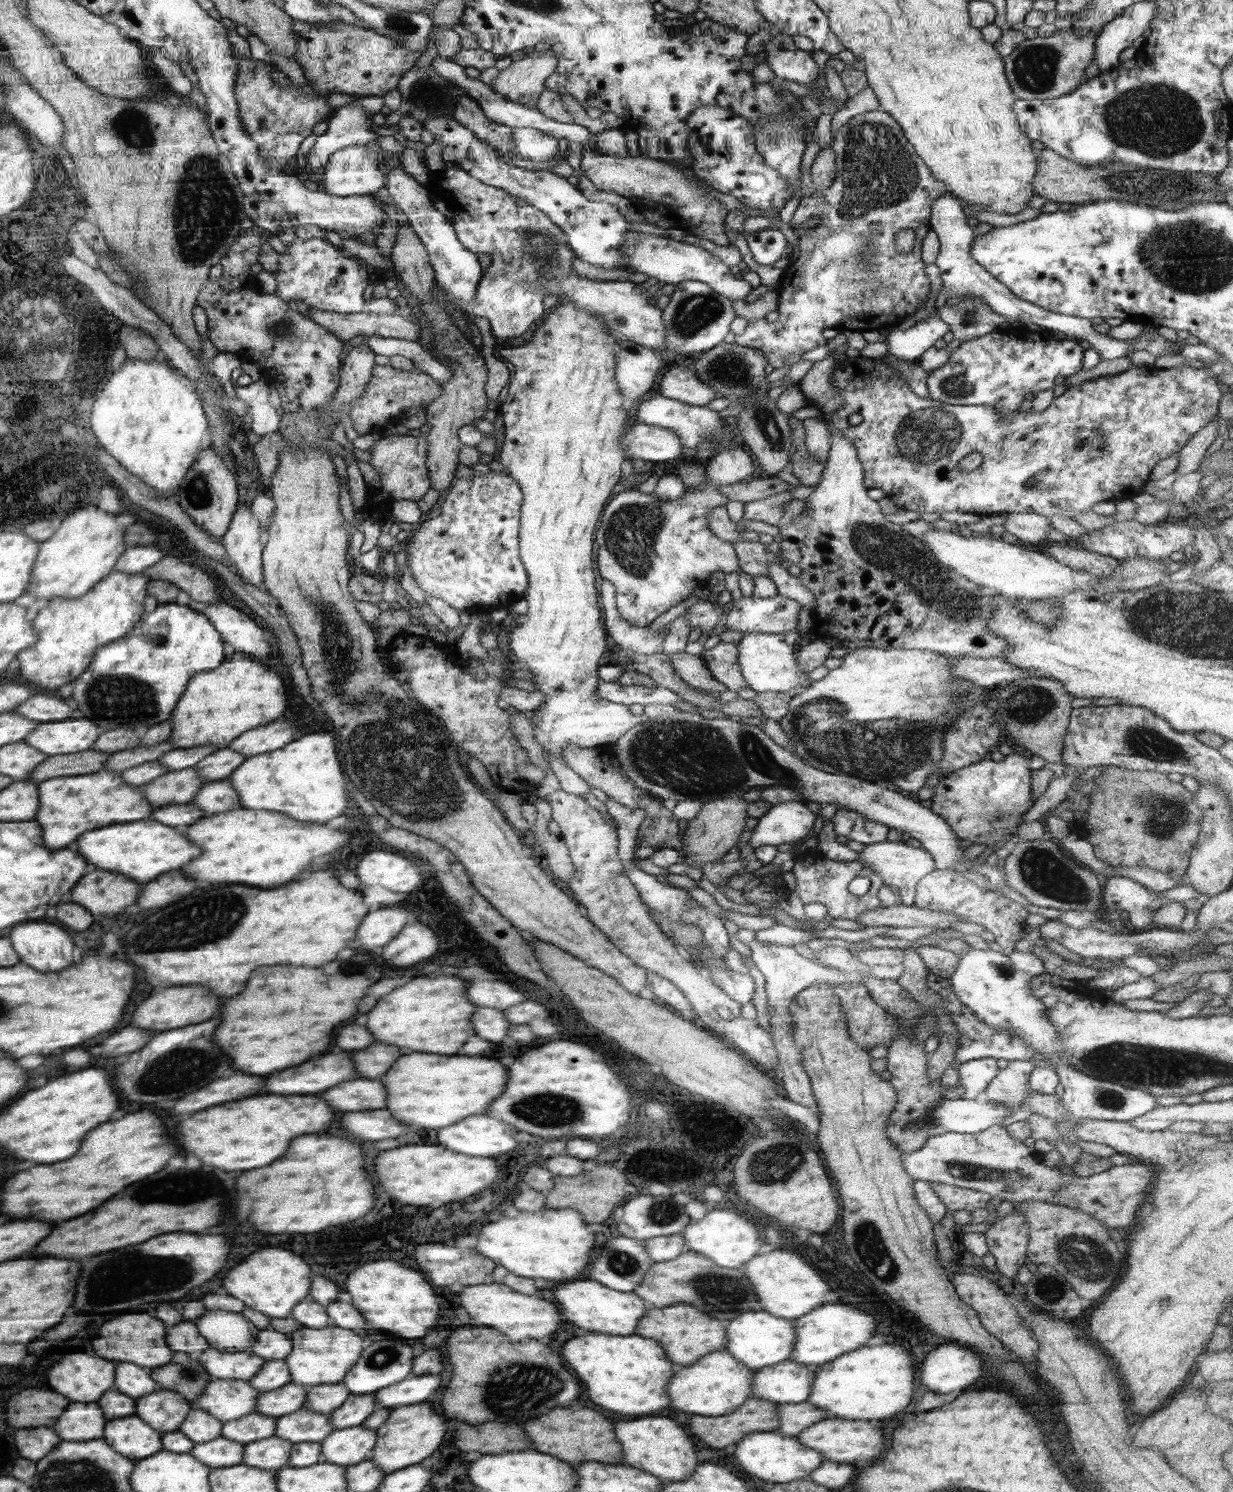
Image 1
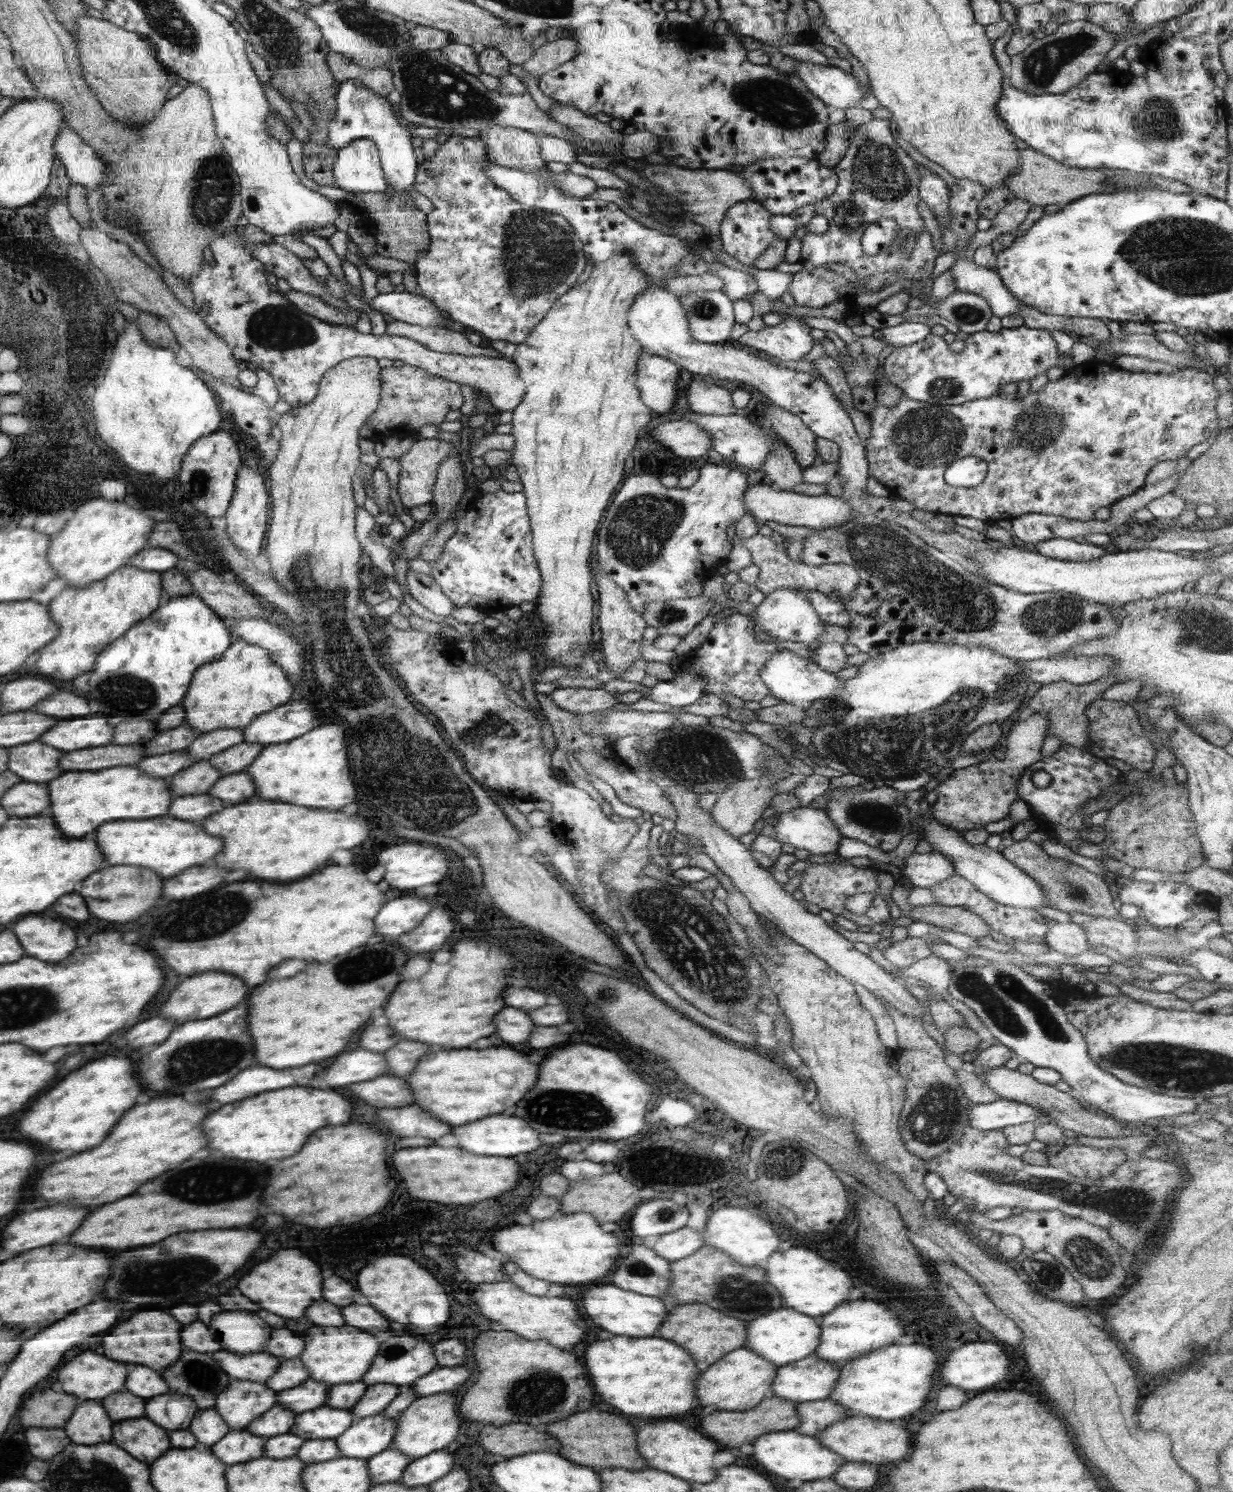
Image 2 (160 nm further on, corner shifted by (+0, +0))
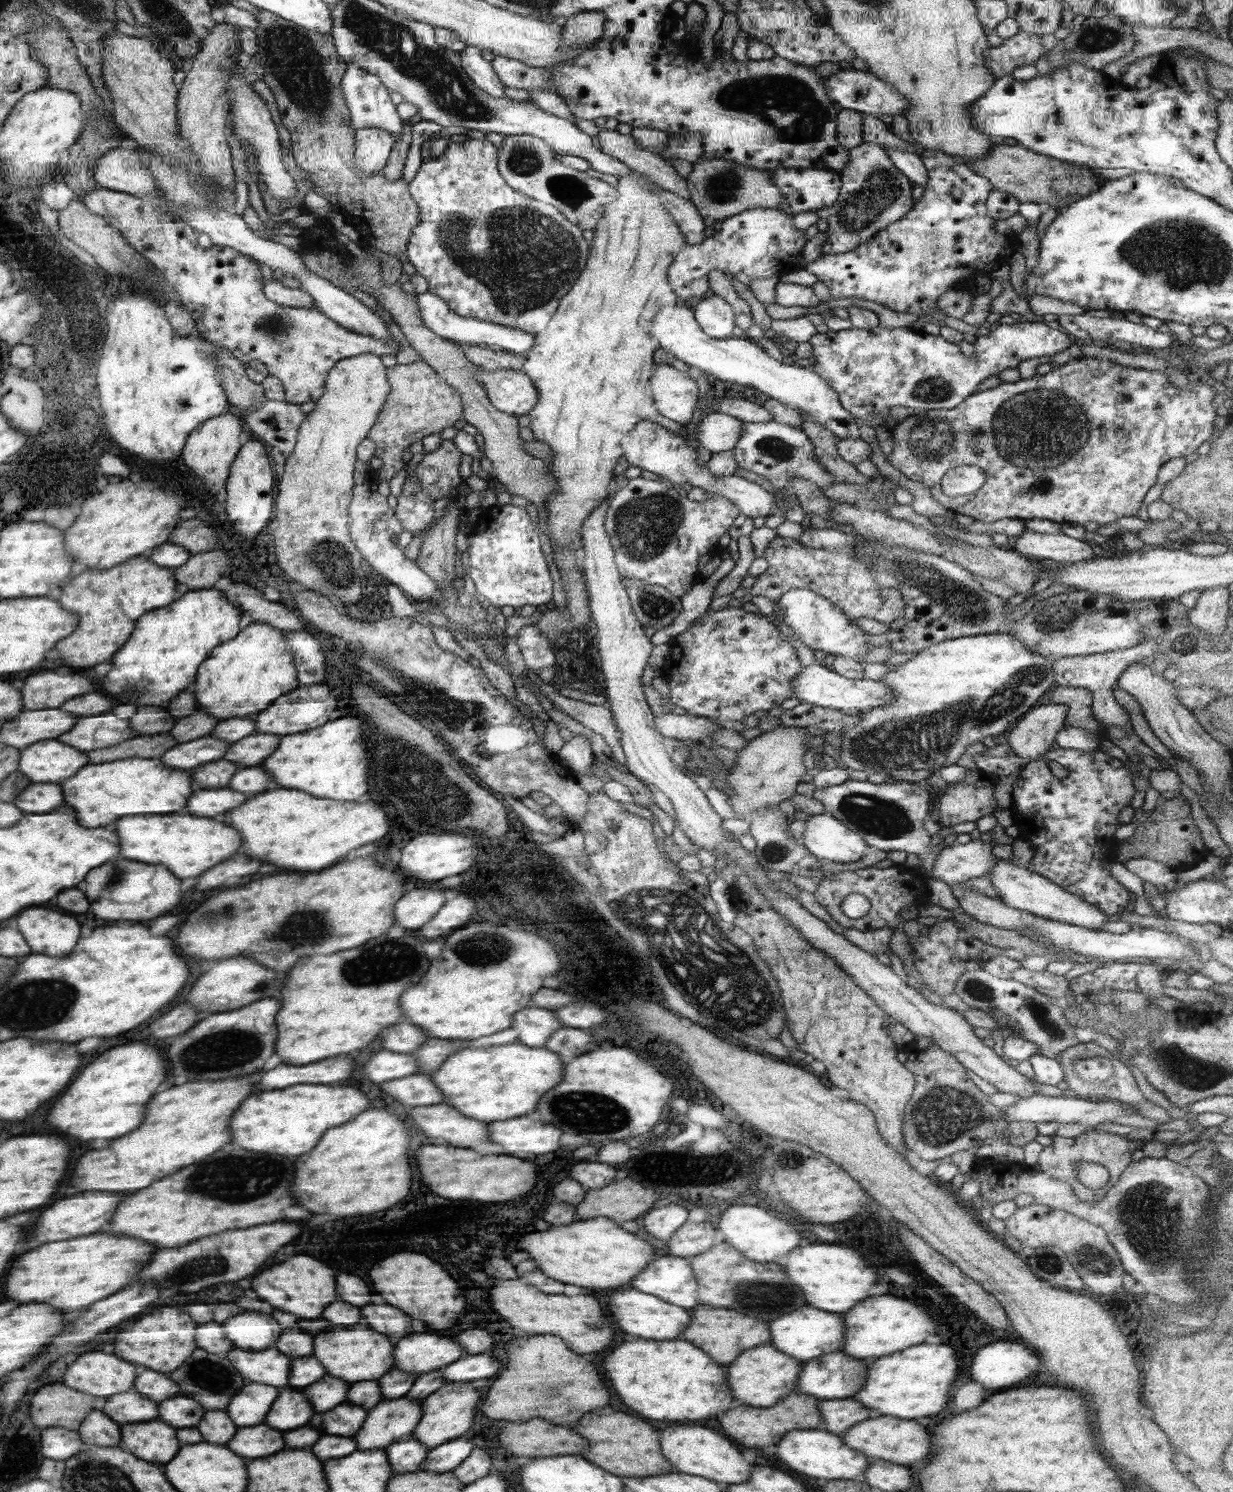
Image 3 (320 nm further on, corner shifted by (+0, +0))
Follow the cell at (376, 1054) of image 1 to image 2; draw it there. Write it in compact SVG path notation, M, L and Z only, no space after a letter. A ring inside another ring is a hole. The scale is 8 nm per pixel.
M412 1040L398 1042L394 1048L390 1048L388 1052L384 1052L386 1062L388 1062L388 1068L390 1068L390 1074L410 1076L416 1070L418 1060L428 1050L430 1050L430 1046L428 1044L422 1044L422 1042L412 1042Z

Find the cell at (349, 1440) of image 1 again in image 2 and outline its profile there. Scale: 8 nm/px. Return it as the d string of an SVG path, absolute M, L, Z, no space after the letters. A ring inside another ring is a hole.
M376 1413L355 1422L335 1439L342 1457L369 1459L393 1444L397 1419L390 1418L386 1413Z

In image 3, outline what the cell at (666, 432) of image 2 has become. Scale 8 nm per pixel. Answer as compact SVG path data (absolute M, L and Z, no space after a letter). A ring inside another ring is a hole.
M715 411L702 416L697 424L691 424L688 429L694 430L694 440L712 453L733 450L743 432L744 421L729 414Z

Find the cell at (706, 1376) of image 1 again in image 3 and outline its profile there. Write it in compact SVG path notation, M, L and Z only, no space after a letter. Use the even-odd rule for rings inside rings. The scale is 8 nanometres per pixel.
M774 1345L755 1346L744 1351L728 1366L728 1382L734 1398L742 1404L770 1408L782 1402L789 1394L798 1392L797 1382L803 1362L778 1350Z

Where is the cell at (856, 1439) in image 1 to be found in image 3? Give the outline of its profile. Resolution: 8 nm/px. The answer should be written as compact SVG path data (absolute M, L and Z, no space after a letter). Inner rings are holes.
M873 1415L864 1422L851 1426L842 1433L843 1441L848 1448L860 1450L869 1458L882 1458L896 1464L912 1464L912 1462L924 1462L930 1456L932 1442L930 1432L924 1424L918 1424L916 1420L896 1418L893 1416Z

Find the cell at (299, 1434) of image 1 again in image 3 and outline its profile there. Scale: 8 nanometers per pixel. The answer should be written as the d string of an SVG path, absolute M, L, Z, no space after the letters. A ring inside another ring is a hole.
M346 1402L335 1406L332 1410L315 1414L310 1424L312 1426L316 1424L316 1428L324 1432L324 1435L354 1437L367 1415L367 1410Z

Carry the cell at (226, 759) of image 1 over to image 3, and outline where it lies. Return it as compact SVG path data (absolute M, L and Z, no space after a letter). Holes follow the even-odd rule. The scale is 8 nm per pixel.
M252 733L233 742L223 758L242 767L262 765L279 748L280 739L274 733Z

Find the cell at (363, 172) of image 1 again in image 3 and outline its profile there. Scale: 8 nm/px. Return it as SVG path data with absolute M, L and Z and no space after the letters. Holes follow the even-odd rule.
M378 127L356 130L355 165L366 175L383 170L396 147L395 136Z

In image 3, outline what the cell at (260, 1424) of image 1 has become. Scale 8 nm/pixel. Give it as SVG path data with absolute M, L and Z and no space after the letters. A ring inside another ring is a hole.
M286 1386L282 1387L276 1402L272 1403L272 1408L266 1416L266 1424L278 1430L294 1430L308 1424L308 1420L315 1413L303 1389Z

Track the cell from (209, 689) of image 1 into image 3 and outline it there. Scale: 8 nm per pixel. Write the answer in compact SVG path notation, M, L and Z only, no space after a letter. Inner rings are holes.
M254 621L242 629L236 638L213 649L211 656L202 663L197 671L197 681L193 692L197 696L197 708L209 712L220 721L227 718L255 716L267 706L272 705L277 698L292 692L296 686L299 686L294 660L295 656L285 641L283 631L270 623Z

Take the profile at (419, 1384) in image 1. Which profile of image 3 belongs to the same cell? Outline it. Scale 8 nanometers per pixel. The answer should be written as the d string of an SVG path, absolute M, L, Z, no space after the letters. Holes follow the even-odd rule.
M488 1353L465 1355L451 1365L443 1367L445 1383L472 1383L499 1374L502 1362Z

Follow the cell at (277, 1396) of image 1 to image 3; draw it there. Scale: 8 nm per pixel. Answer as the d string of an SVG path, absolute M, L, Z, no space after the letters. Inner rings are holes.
M326 1374L322 1380L309 1384L303 1390L314 1406L315 1412L318 1413L332 1410L335 1406L348 1402L347 1394L351 1385L350 1381L332 1378Z

